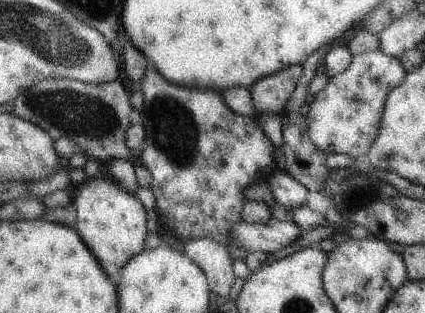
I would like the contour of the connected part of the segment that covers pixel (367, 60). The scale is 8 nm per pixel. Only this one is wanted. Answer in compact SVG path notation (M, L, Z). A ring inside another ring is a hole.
M379 48L355 56L344 72L327 80L326 86L314 96L315 99L311 105L307 106L306 128L309 130L309 137L313 143L327 153L346 153L354 158L367 154L378 134L386 97L391 90L402 84L407 73L399 58L388 56Z

